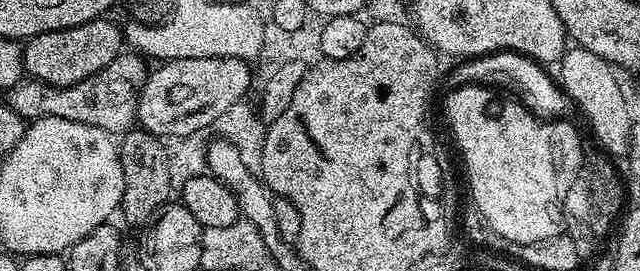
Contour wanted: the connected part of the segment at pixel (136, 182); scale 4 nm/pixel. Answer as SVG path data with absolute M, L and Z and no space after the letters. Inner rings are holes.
M133 128L119 139L120 159L124 191L120 201L119 213L132 226L143 227L151 222L152 213L169 201L172 190L172 166L168 163L168 154L164 151L165 143L149 130Z

